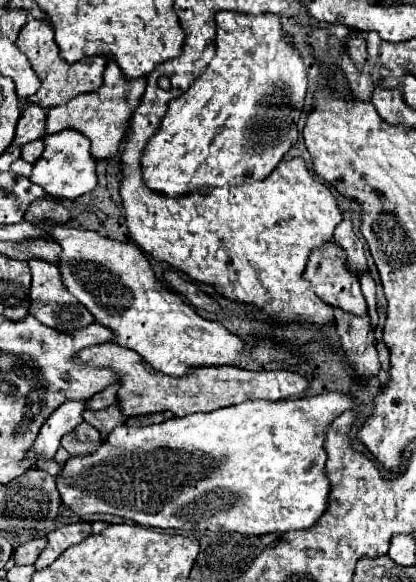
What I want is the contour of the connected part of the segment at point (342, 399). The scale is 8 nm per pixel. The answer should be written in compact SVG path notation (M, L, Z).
M331 391L325 395L315 397L303 397L303 399L285 399L285 401L245 401L235 407L217 409L211 413L193 413L187 417L173 417L159 425L147 425L147 427L115 427L111 435L103 441L103 445L85 457L71 457L61 475L57 477L57 489L63 497L63 505L69 505L77 515L89 515L89 513L111 513L119 515L123 519L131 519L133 523L145 525L145 527L159 527L159 529L179 529L179 531L237 531L243 535L263 535L263 533L287 533L293 529L309 529L313 527L329 503L329 477L325 471L327 453L325 453L325 431L331 425L331 421L341 415L343 411L351 409L355 405L355 397L339 391Z

